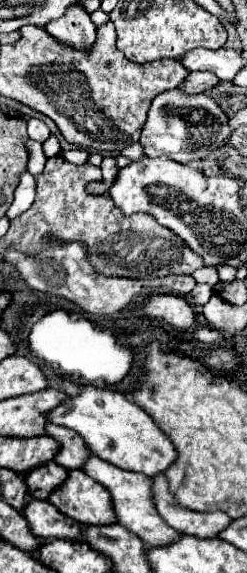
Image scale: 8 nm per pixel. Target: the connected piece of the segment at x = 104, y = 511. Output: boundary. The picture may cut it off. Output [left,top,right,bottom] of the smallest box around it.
[48,469,116,525]

